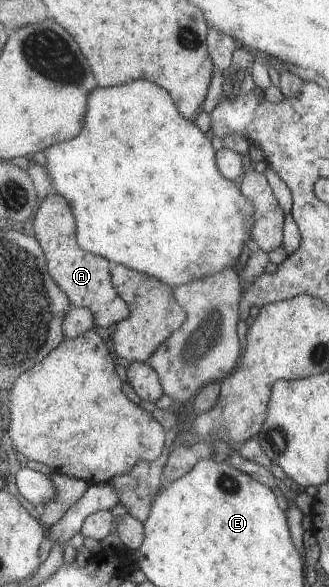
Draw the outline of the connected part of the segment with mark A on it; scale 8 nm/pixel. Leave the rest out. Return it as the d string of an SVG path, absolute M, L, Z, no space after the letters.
M51 193L46 196L36 208L33 219L33 233L35 239L39 239L39 247L43 247L43 255L47 255L47 271L51 271L51 279L59 283L59 289L66 293L67 300L72 308L84 308L91 313L93 326L107 328L117 324L130 315L129 307L119 297L110 279L110 271L113 264L104 258L83 252L77 243L77 225L74 223L73 213L69 205L61 197Z

